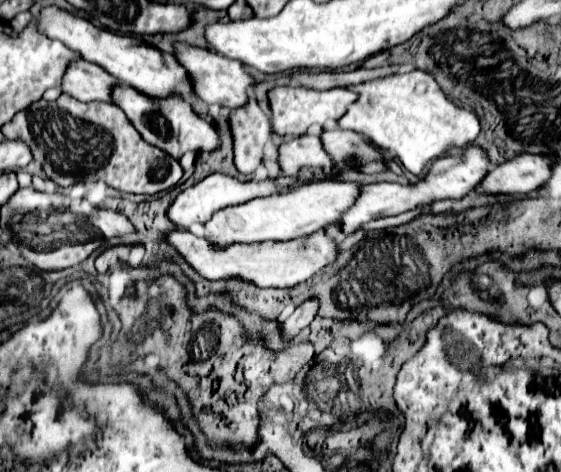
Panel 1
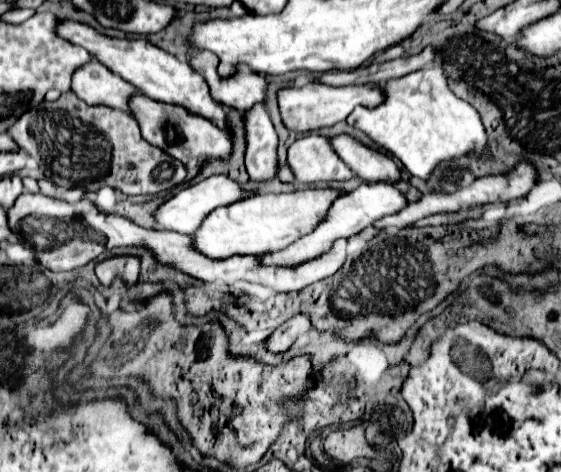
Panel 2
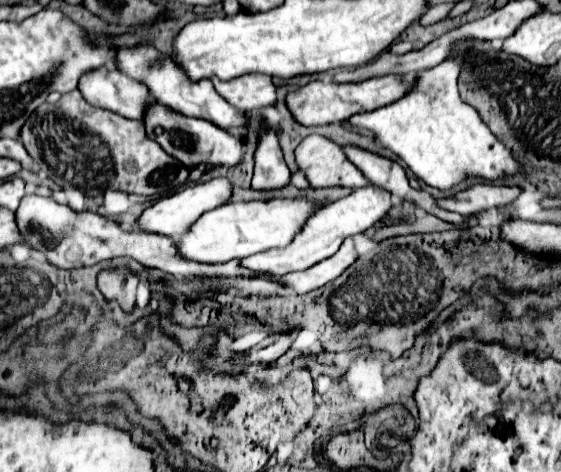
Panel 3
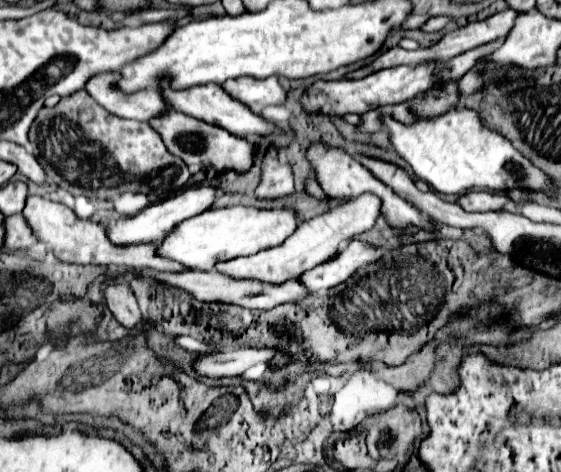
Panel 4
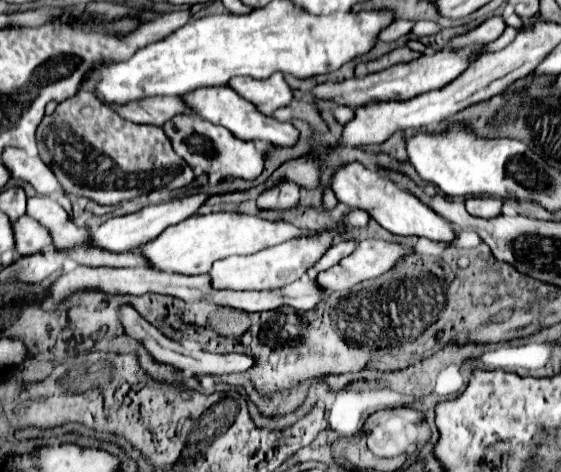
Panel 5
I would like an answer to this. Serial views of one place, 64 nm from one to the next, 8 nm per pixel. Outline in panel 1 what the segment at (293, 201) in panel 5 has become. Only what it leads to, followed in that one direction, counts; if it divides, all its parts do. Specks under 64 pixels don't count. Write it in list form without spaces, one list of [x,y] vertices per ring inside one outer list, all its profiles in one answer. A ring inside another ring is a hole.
[[[248,100],[244,108],[230,112],[230,132],[234,142],[234,166],[242,174],[254,172],[262,166],[262,148],[270,140],[270,120],[260,110],[256,100]]]

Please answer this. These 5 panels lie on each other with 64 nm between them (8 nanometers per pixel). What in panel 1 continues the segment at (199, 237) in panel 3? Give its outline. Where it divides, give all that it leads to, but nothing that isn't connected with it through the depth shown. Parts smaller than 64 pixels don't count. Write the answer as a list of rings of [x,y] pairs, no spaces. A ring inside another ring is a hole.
[[[330,180],[330,182],[312,182],[298,188],[292,188],[286,194],[254,198],[246,204],[228,206],[216,212],[208,222],[208,240],[216,246],[226,246],[234,242],[264,242],[264,240],[292,240],[308,236],[326,224],[340,220],[340,212],[352,206],[352,200],[360,196],[360,184],[348,180]]]

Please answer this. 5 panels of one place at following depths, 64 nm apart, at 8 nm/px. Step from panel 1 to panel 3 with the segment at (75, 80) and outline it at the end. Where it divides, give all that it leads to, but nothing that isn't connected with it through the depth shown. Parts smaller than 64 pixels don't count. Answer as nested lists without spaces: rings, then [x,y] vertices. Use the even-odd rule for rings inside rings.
[[[96,68],[86,72],[80,78],[78,90],[88,104],[132,120],[142,120],[148,102],[154,102],[144,84],[124,76],[116,68]]]

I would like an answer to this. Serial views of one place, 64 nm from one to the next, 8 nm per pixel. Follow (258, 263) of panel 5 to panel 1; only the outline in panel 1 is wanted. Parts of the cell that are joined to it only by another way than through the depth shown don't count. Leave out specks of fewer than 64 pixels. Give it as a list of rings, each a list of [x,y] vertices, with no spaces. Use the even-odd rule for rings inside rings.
[[[468,144],[468,148],[464,148],[464,154],[460,156],[440,156],[440,160],[436,160],[426,172],[426,176],[418,178],[416,184],[398,184],[398,182],[368,184],[362,188],[362,194],[356,200],[356,204],[342,214],[340,218],[342,230],[346,234],[352,234],[358,226],[370,220],[376,220],[376,218],[398,216],[402,212],[410,212],[410,210],[416,210],[418,206],[432,204],[432,202],[446,200],[446,198],[460,200],[466,194],[470,194],[476,188],[476,184],[480,184],[480,180],[484,180],[488,170],[490,170],[488,152],[476,144]]]

